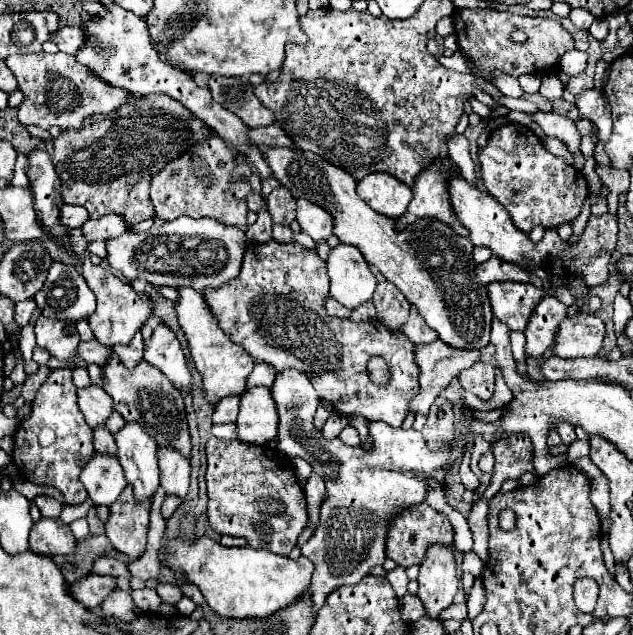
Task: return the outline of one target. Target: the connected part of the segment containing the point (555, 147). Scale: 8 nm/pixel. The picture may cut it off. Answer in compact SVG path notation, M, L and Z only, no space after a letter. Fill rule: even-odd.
M544 138L544 144L546 144L548 152L552 152L554 156L560 156L564 162L572 164L572 156L570 156L570 152L566 150L566 146L560 140L556 140L556 138Z

